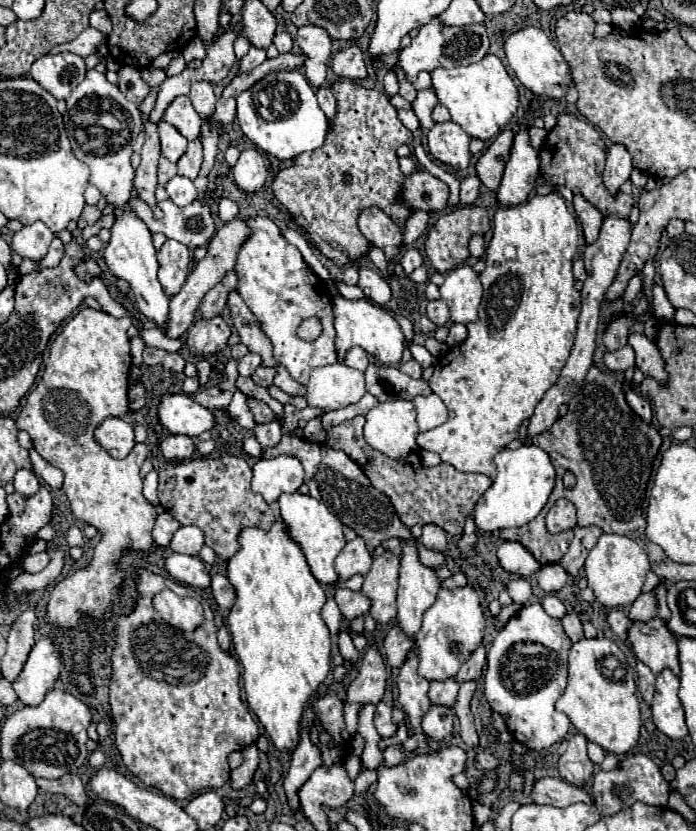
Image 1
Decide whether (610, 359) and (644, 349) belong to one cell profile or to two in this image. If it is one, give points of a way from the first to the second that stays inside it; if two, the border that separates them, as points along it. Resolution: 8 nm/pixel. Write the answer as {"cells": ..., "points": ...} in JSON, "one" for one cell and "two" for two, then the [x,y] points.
{"cells":"two","points":[[628,344],[631,345],[631,347],[633,347],[635,352],[635,367]]}

